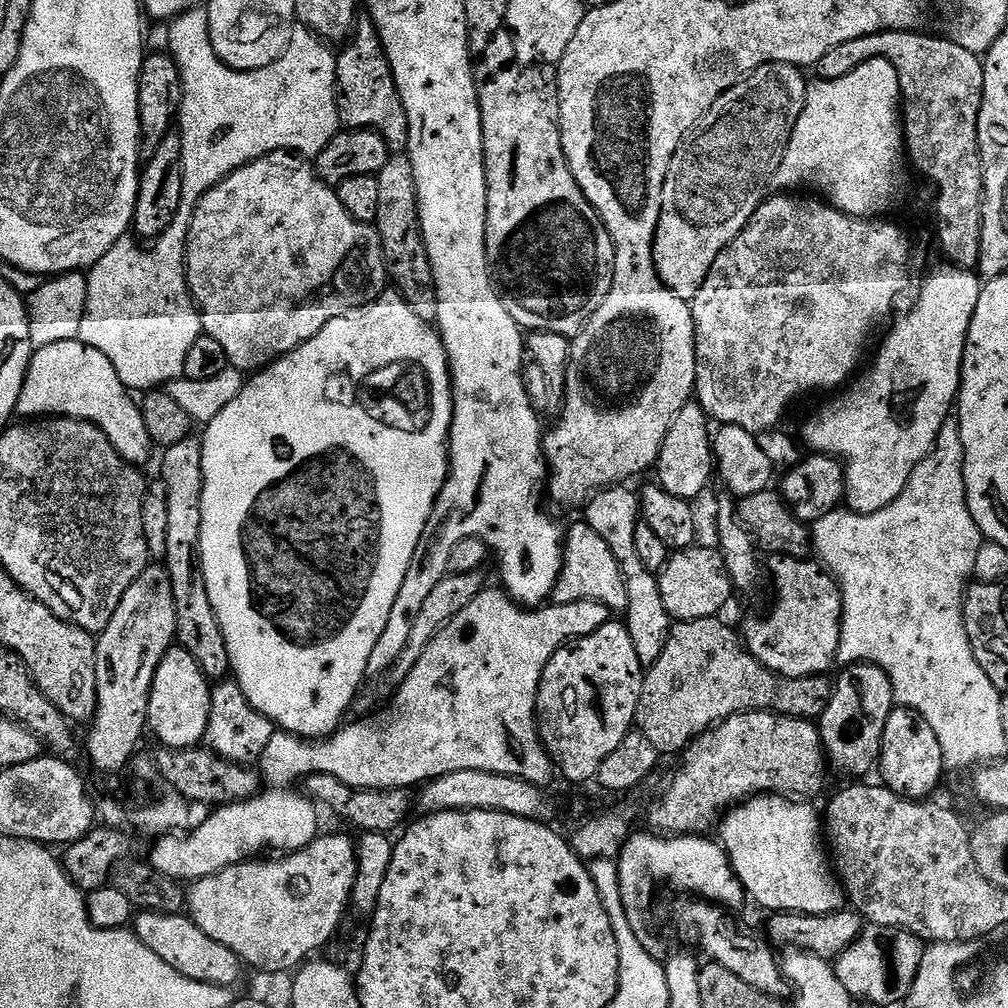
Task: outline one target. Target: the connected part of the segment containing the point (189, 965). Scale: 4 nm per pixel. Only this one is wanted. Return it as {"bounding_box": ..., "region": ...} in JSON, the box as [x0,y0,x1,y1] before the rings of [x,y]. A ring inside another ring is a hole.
{"bounding_box":[134,911,246,986],"region":[[[141,911],[135,917],[134,931],[142,942],[142,946],[146,946],[146,950],[154,950],[154,954],[158,954],[158,958],[162,958],[162,962],[166,962],[166,966],[170,966],[178,974],[182,974],[191,980],[197,980],[203,984],[233,986],[232,984],[239,982],[240,975],[246,972],[245,965],[242,963],[240,957],[234,954],[234,950],[226,950],[226,946],[222,946],[222,942],[214,942],[214,938],[210,938],[210,934],[206,934],[192,921],[191,915],[166,911]]]}

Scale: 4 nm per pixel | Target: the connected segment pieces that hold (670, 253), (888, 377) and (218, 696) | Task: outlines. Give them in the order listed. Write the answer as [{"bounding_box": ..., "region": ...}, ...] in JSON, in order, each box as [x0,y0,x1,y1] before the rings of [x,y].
[{"bounding_box":[654,64,809,302],"region":[[[767,64],[740,80],[698,121],[685,136],[670,162],[664,183],[662,214],[654,238],[654,266],[662,282],[678,298],[691,302],[702,290],[710,266],[738,238],[750,218],[764,203],[782,158],[790,146],[790,134],[804,109],[809,81],[794,64]]]},{"bounding_box":[803,266,982,516],"region":[[[959,266],[947,267],[934,269],[924,280],[916,296],[916,305],[905,316],[897,315],[891,321],[890,327],[883,333],[880,353],[873,358],[868,372],[861,371],[804,424],[803,443],[808,443],[813,453],[834,456],[843,463],[847,507],[863,516],[890,506],[890,502],[900,497],[918,462],[930,454],[942,426],[953,415],[960,394],[966,338],[974,310],[978,310],[982,281],[975,271]]]},{"bounding_box":[203,678,277,766],"region":[[[225,678],[212,688],[210,718],[203,743],[223,760],[245,766],[259,765],[262,753],[266,751],[270,738],[277,730],[270,718],[266,718],[258,710],[254,710],[254,706],[250,706],[250,698],[242,694],[242,686],[236,683],[235,679]]]}]

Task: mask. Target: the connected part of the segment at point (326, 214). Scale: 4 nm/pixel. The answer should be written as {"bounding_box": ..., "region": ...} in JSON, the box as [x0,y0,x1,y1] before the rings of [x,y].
{"bounding_box":[188,152,389,374],"region":[[[271,152],[268,156],[258,158],[238,170],[234,170],[225,180],[218,182],[196,204],[196,213],[192,224],[188,228],[188,288],[192,292],[192,298],[200,309],[200,320],[204,324],[204,332],[217,340],[226,350],[226,358],[229,365],[239,368],[245,374],[255,374],[268,365],[279,360],[288,352],[293,352],[298,346],[310,342],[326,322],[345,316],[348,312],[354,312],[361,308],[367,308],[386,290],[389,283],[388,268],[384,264],[384,251],[380,235],[375,227],[370,224],[358,222],[342,206],[342,202],[336,197],[336,188],[325,184],[316,175],[315,167],[305,157],[295,152]]]}

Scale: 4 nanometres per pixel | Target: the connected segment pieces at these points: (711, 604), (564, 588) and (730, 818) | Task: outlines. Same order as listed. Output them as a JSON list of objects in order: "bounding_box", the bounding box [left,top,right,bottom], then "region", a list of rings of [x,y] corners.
[{"bounding_box":[658,546,734,621],"region":[[[693,546],[673,551],[666,566],[658,574],[662,606],[666,606],[673,621],[697,620],[698,618],[719,617],[720,611],[734,595],[732,579],[724,565],[724,555],[715,547]]]},{"bounding_box":[551,522,627,613],"region":[[[587,522],[579,523],[572,529],[567,529],[564,538],[564,565],[552,591],[551,603],[569,604],[570,602],[593,600],[605,604],[609,613],[627,613],[626,582],[618,558],[614,558],[614,553],[610,551],[610,546],[606,546],[606,542],[602,539],[602,534],[598,534],[598,530],[591,528]]]},{"bounding_box":[719,794,846,914],"region":[[[761,794],[752,796],[744,803],[735,805],[724,813],[719,825],[719,843],[728,853],[732,869],[742,882],[749,901],[769,908],[769,913],[805,912],[806,914],[830,914],[839,912],[845,907],[846,897],[843,883],[838,879],[829,853],[826,851],[826,840],[822,835],[822,816],[811,808],[811,803],[797,802],[787,796]]]}]

